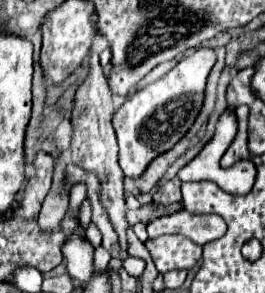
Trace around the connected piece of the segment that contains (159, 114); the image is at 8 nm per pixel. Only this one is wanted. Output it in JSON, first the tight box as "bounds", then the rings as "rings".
{"bounds":[112,47,216,177],"rings":[[[200,47],[192,55],[184,57],[174,69],[136,91],[128,97],[122,107],[112,115],[112,125],[120,145],[120,167],[126,177],[140,177],[146,167],[162,153],[170,151],[194,125],[202,105],[204,89],[210,69],[216,63],[216,53],[210,47]]]}

